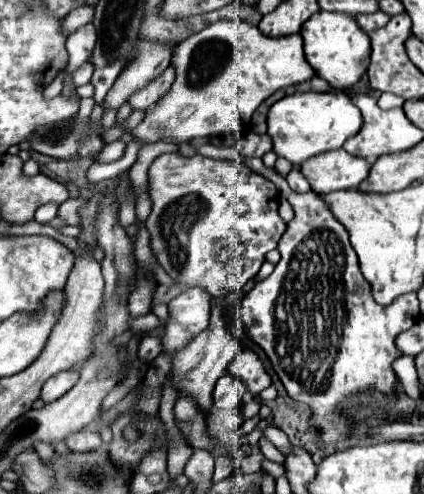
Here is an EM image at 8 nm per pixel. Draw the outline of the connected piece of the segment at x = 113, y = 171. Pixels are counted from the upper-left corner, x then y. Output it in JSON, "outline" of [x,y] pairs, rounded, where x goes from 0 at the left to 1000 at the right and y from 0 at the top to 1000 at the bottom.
{"outline":[[[304,287],[295,312],[281,324],[271,324],[271,328],[219,328],[215,340],[205,344],[205,364],[215,372],[229,372],[229,368],[243,368],[243,364],[281,360],[285,352],[295,352],[314,336],[314,328],[323,324],[328,300],[333,300],[333,291]]]}

